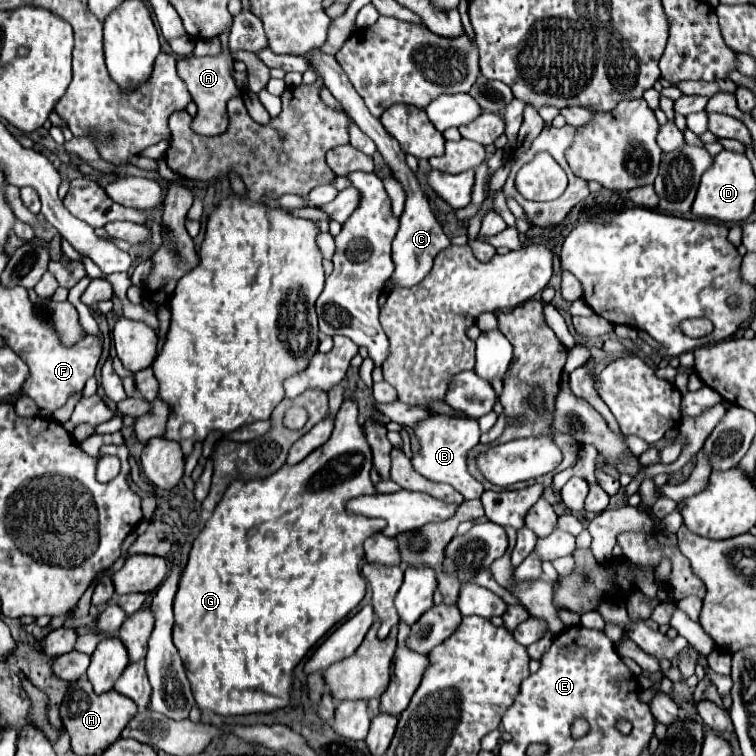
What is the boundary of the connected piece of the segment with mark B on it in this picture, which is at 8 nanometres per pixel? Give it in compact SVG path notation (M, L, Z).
M432 415L420 421L414 427L414 433L420 439L422 449L412 457L414 469L430 481L452 485L456 491L462 493L464 499L480 499L484 487L468 472L466 463L468 451L476 445L476 427L478 421L474 419L450 417L450 415Z

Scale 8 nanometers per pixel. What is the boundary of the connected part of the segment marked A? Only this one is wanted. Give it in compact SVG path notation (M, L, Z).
M228 51L216 55L216 57L182 57L178 59L178 75L186 83L192 101L198 105L198 113L192 119L192 131L200 135L220 135L228 127L228 113L226 113L226 103L232 97L238 97L240 91L230 75L232 67L232 57Z

